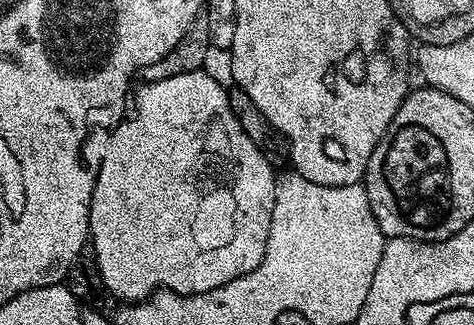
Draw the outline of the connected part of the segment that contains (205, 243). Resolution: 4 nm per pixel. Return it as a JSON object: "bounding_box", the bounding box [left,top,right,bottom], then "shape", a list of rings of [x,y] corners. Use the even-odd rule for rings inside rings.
{"bounding_box":[89,69,275,304],"shape":[[[202,69],[183,72],[179,76],[167,76],[163,80],[145,82],[142,87],[137,94],[137,107],[134,110],[132,107],[131,116],[126,117],[113,130],[111,140],[107,144],[107,152],[103,155],[103,164],[99,164],[89,205],[91,250],[93,246],[91,257],[97,264],[108,297],[122,298],[120,301],[125,304],[141,302],[150,294],[156,294],[159,288],[176,294],[211,292],[223,284],[231,284],[231,280],[239,280],[239,276],[255,272],[255,268],[259,268],[263,256],[269,251],[271,212],[275,212],[275,167],[265,159],[265,153],[258,146],[251,144],[251,136],[247,136],[247,132],[239,128],[239,120],[235,120],[235,112],[231,112],[226,87],[215,84],[215,80],[211,80],[211,76],[207,76]]]}

